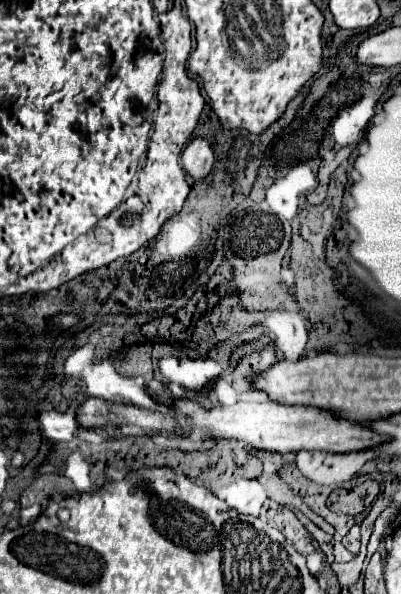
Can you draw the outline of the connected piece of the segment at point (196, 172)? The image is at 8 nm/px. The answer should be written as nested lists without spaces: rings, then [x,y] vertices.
[[[196,136],[182,152],[182,168],[194,180],[202,180],[214,164],[214,148],[212,142],[204,136]]]

